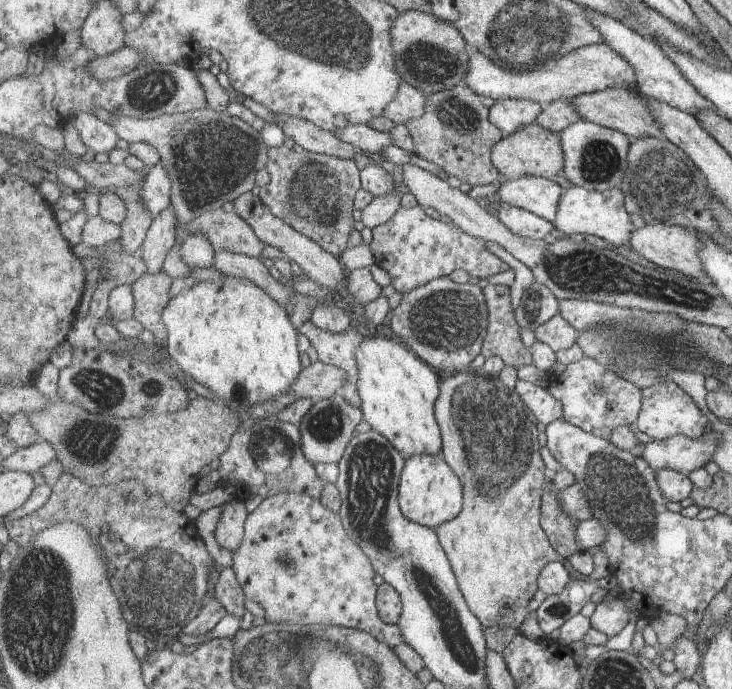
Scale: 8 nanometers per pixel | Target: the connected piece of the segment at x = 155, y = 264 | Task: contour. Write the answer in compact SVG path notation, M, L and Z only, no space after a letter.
M172 206L162 210L152 221L141 248L145 268L152 273L163 268L169 250L175 246L175 228L177 216Z

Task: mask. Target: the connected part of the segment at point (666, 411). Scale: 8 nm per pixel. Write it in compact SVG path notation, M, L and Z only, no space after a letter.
M675 382L661 383L642 391L642 409L637 427L657 441L677 435L699 438L705 432L706 422L708 421L699 410L699 406L695 404L695 400L683 388L679 388Z

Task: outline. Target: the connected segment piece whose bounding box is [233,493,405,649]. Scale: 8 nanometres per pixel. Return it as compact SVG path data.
M278 493L272 497L263 499L259 506L249 514L245 525L245 536L241 546L233 553L233 567L236 570L239 582L246 591L246 598L251 602L259 604L265 609L265 618L271 622L276 623L294 623L303 625L319 625L319 626L334 626L334 627L347 627L348 629L357 629L360 631L368 632L375 638L378 638L382 643L387 643L391 648L399 646L405 642L402 628L399 624L386 623L380 615L377 606L378 585L373 584L375 580L376 570L371 562L366 551L357 542L357 538L347 532L341 516L337 511L331 510L326 507L320 499L311 498L307 493Z

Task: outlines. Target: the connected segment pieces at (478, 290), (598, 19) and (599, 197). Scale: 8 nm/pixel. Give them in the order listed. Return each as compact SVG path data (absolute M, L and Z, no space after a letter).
M441 277L411 292L403 294L400 305L393 310L390 328L403 338L407 347L415 351L431 367L437 368L441 375L451 375L470 370L473 361L481 354L483 342L489 328L489 312L483 288L479 284L458 284L450 277Z
M588 7L585 8L588 10L592 22L604 34L606 43L617 53L622 54L635 67L638 78L637 88L641 94L679 108L679 110L693 115L695 118L701 111L707 109L716 111L711 102L699 94L699 89L688 80L677 63L663 50L659 42L645 38L629 25L609 15L593 11Z
M571 187L562 194L558 218L554 222L556 232L565 237L569 234L594 234L623 250L630 246L633 224L626 209L626 196L619 188L610 191L596 191L585 187Z

